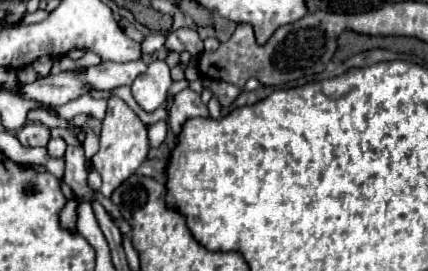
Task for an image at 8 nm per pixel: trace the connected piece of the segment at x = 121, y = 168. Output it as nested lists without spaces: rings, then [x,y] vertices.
[[[110,97],[104,125],[102,125],[102,133],[100,133],[100,151],[92,157],[92,165],[102,175],[102,189],[100,191],[104,197],[110,197],[112,191],[140,167],[140,163],[148,155],[148,149],[150,149],[150,145],[148,145],[146,125],[120,97]]]

